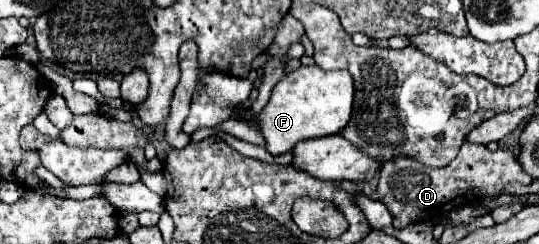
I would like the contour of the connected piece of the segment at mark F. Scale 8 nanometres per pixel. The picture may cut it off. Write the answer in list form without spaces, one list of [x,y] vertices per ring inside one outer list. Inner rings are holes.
[[[311,65],[287,73],[273,87],[271,99],[257,121],[267,139],[267,151],[271,155],[281,155],[289,153],[299,141],[339,133],[349,123],[353,111],[353,95],[353,77],[347,69],[323,71],[321,67]]]

